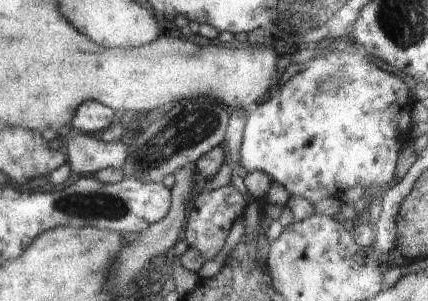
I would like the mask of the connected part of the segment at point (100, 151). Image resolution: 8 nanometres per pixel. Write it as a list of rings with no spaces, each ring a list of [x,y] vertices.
[[[74,125],[63,133],[70,167],[82,176],[95,175],[106,169],[124,169],[130,154],[126,144],[105,142],[98,136],[81,131]]]

